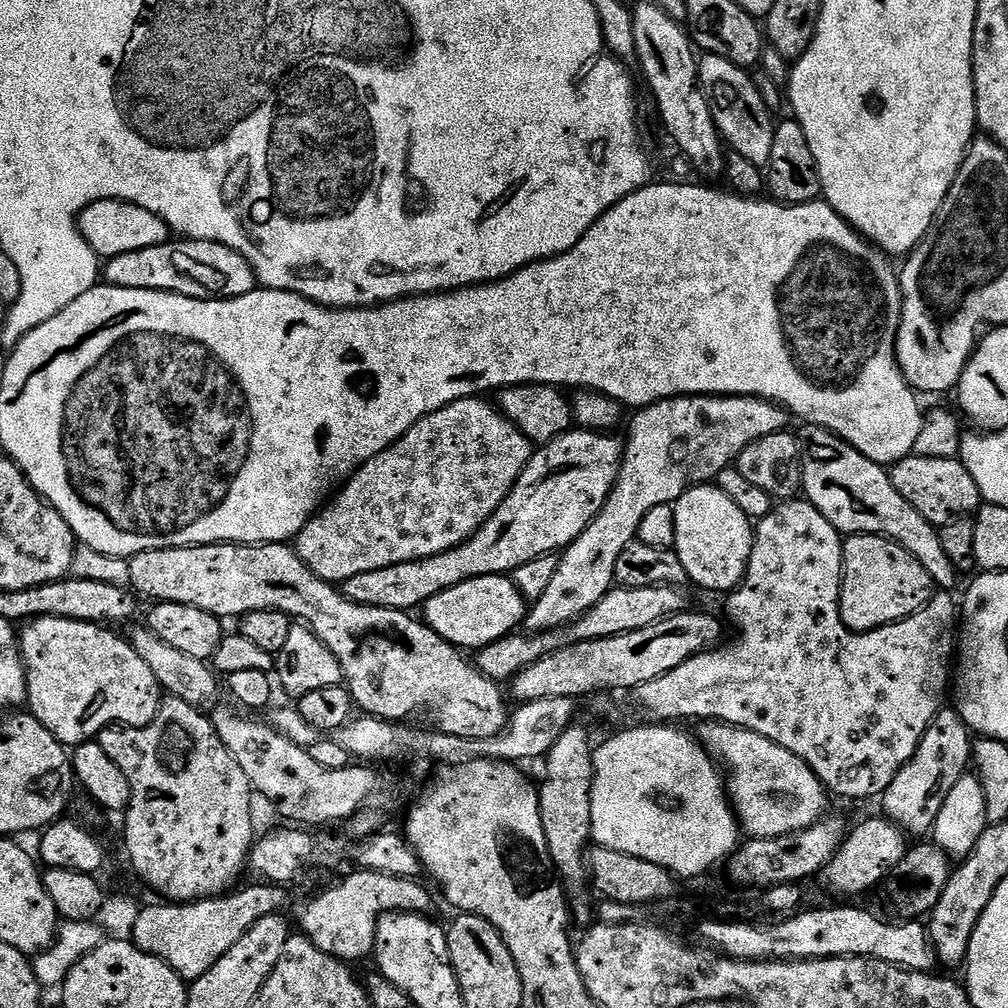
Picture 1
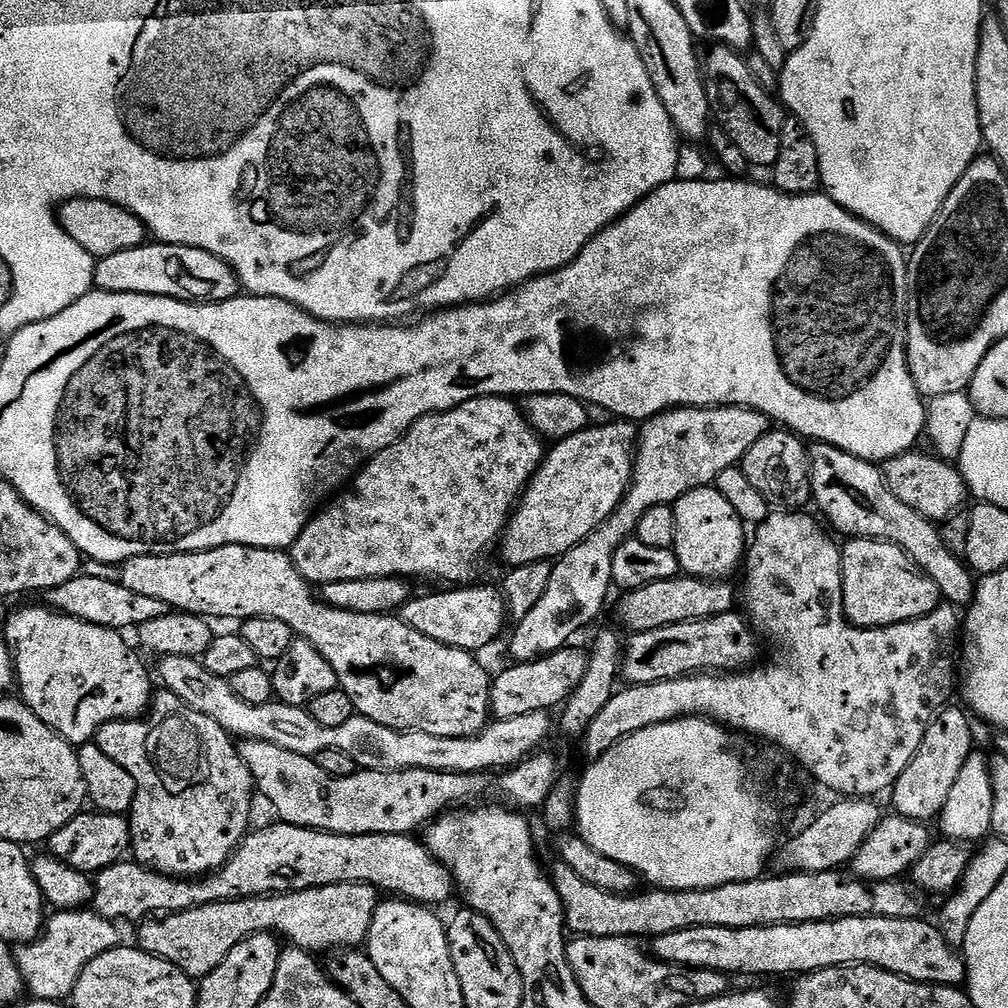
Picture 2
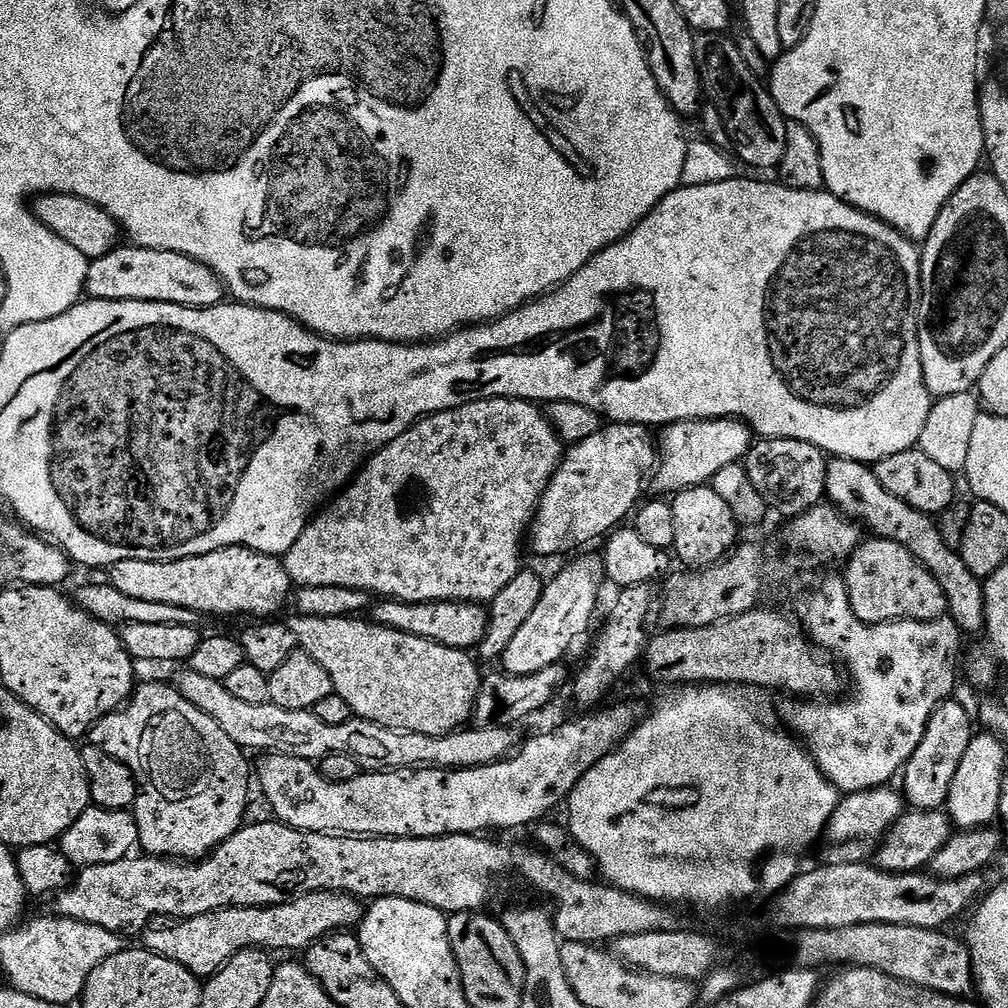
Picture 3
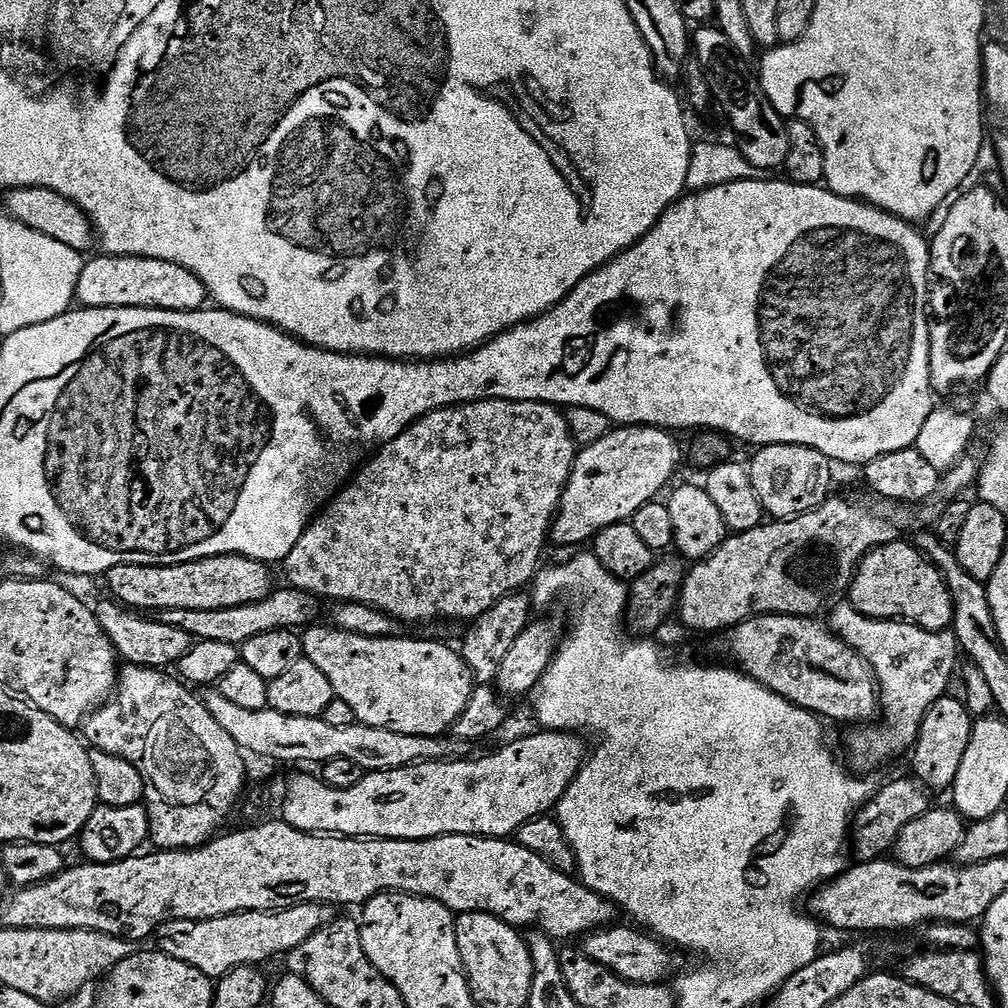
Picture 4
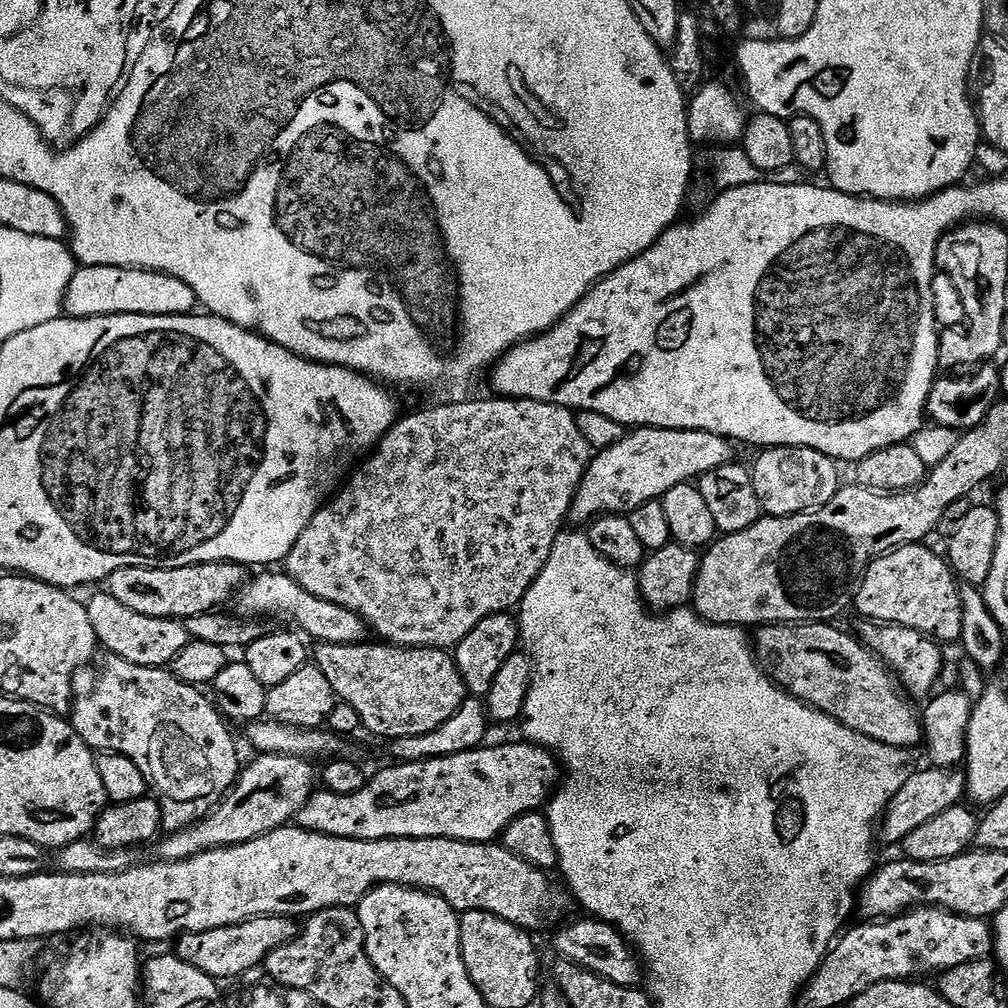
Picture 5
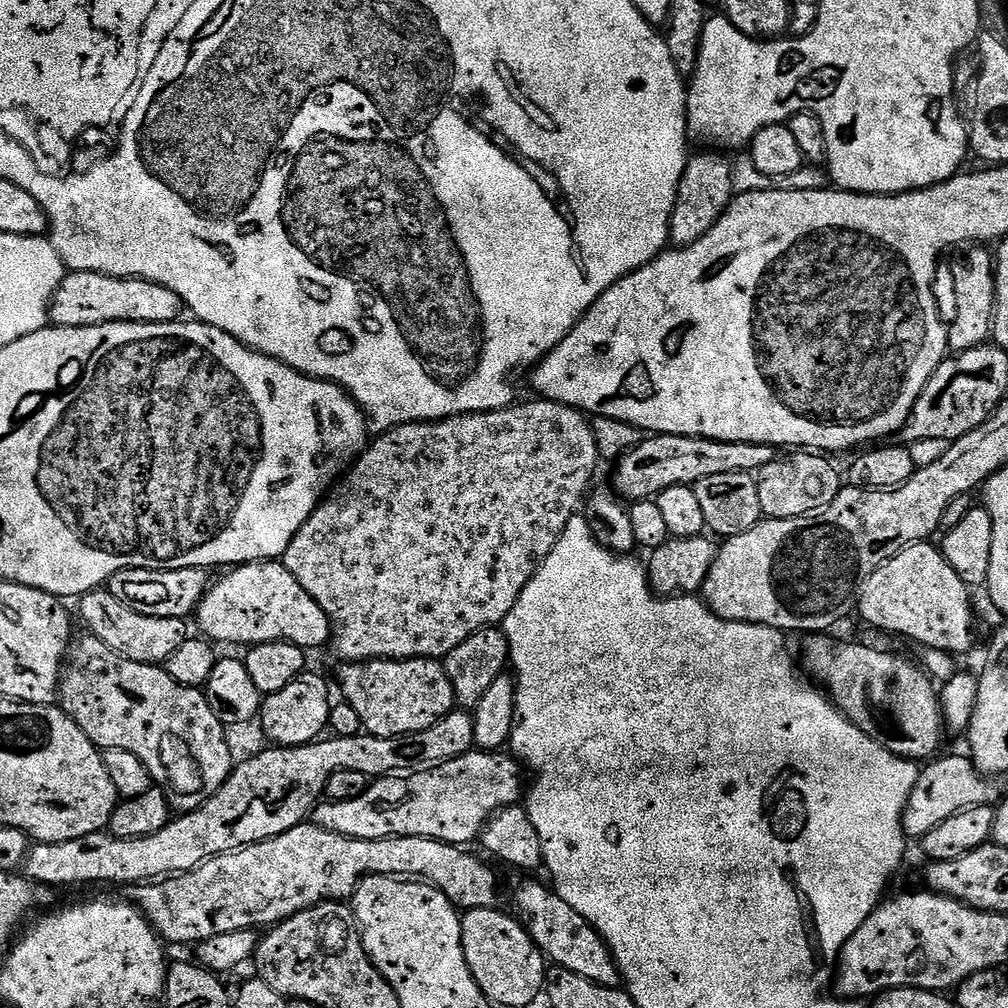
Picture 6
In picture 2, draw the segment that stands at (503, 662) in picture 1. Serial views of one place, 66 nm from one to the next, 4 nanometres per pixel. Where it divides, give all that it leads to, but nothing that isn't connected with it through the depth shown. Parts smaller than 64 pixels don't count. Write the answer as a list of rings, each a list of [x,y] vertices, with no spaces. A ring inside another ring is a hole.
[[[683,574],[670,578],[643,584],[640,588],[625,591],[616,608],[616,616],[620,619],[621,629],[629,628],[629,633],[635,634],[646,630],[658,630],[662,626],[674,626],[678,622],[694,622],[705,620],[718,614],[733,611],[738,604],[738,588],[732,582],[724,580],[700,580],[696,576]]]

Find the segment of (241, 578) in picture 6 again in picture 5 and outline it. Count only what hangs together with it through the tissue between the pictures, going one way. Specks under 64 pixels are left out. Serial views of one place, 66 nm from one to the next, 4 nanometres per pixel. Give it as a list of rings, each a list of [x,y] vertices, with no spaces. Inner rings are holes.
[[[264,570],[261,572],[264,572],[261,574],[261,576],[256,576],[253,578],[253,580],[251,577],[250,582],[245,583],[244,587],[240,589],[238,595],[235,597],[235,600],[234,600],[234,605],[236,604],[235,611],[239,613],[239,615],[245,618],[252,618],[252,617],[255,617],[257,614],[264,614],[260,612],[285,612],[285,614],[288,615],[289,618],[292,619],[293,622],[297,624],[297,625],[296,624],[293,624],[293,625],[295,625],[295,627],[299,629],[299,631],[303,633],[305,637],[311,638],[313,641],[319,642],[321,644],[362,644],[362,643],[365,643],[365,641],[369,639],[370,629],[369,629],[368,624],[366,623],[364,619],[362,619],[361,616],[359,616],[358,614],[354,614],[354,610],[346,610],[342,606],[334,606],[334,602],[326,602],[322,598],[318,598],[314,594],[310,594],[308,591],[306,591],[305,588],[303,588],[303,586],[301,586],[298,583],[297,580],[294,579],[293,576],[288,575],[287,571]]]

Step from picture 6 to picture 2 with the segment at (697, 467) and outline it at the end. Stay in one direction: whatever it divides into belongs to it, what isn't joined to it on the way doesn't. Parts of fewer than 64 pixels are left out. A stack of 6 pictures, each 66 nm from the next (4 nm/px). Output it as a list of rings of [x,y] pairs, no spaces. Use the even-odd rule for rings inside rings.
[[[612,418],[609,421],[609,424],[600,424],[597,428],[589,426],[570,438],[555,441],[545,451],[540,468],[532,476],[522,499],[509,515],[498,541],[498,553],[500,552],[508,568],[517,568],[539,560],[555,561],[566,555],[574,546],[578,546],[578,542],[582,542],[590,533],[598,530],[598,526],[602,526],[602,522],[606,522],[606,518],[614,514],[614,510],[620,505],[632,484],[638,428],[631,420]]]

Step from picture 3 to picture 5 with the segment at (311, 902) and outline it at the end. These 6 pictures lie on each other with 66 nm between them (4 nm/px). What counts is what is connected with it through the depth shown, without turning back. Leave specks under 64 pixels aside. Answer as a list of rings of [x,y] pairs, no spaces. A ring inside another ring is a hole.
[[[255,916],[234,926],[222,926],[218,930],[186,932],[174,944],[175,955],[182,962],[190,962],[198,970],[217,982],[224,982],[227,976],[244,976],[251,968],[267,961],[268,955],[278,946],[295,938],[298,924],[291,916]]]

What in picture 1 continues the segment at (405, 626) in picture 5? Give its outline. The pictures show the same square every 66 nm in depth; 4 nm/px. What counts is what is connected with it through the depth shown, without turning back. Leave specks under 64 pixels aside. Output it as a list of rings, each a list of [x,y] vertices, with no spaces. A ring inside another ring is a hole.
[[[467,396],[465,400],[454,402],[429,416],[423,416],[418,423],[410,426],[405,436],[398,438],[398,442],[394,442],[389,448],[382,450],[382,454],[370,458],[370,462],[358,468],[343,487],[321,507],[320,511],[306,522],[306,526],[294,538],[296,553],[298,558],[302,558],[304,565],[318,578],[340,586],[346,578],[354,578],[354,574],[366,574],[366,570],[382,570],[382,566],[398,566],[402,562],[425,560],[451,548],[457,548],[462,542],[470,539],[492,517],[494,510],[502,506],[506,494],[510,494],[514,482],[518,482],[522,470],[530,462],[534,451],[534,445],[526,438],[526,434],[522,434],[522,430],[518,430],[514,422],[507,420],[495,403],[487,404],[486,401],[487,399],[484,398]]]

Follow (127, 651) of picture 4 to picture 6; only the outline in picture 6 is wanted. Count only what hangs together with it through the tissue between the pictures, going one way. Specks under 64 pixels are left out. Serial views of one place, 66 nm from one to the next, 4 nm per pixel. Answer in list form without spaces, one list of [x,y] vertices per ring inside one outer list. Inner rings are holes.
[[[97,590],[85,592],[79,597],[80,616],[91,635],[97,636],[110,650],[114,650],[124,660],[139,664],[163,665],[164,661],[182,646],[182,642],[189,639],[187,619],[154,618],[146,614],[138,614],[126,602],[118,602],[111,590]]]

